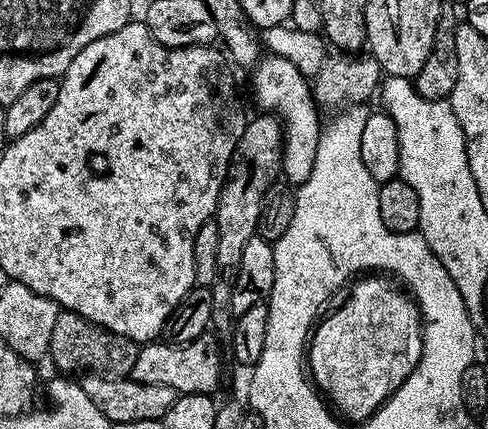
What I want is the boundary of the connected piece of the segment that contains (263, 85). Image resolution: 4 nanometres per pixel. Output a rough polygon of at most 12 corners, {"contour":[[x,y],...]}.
{"contour":[[284,54],[252,69],[258,109],[285,134],[281,170],[311,178],[323,127],[313,89]]}

